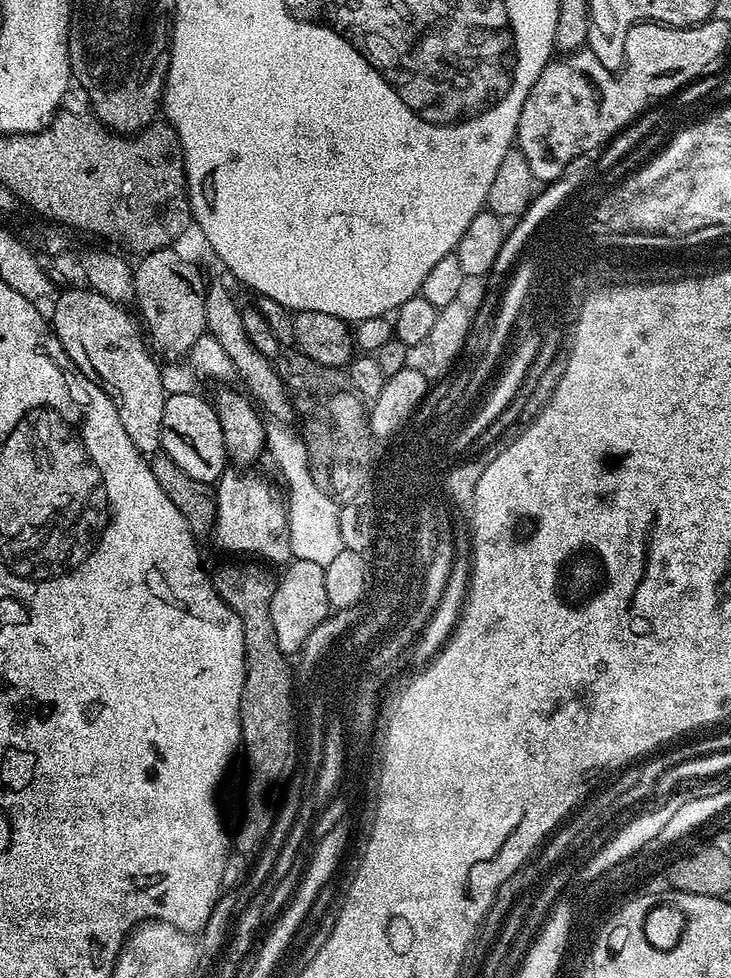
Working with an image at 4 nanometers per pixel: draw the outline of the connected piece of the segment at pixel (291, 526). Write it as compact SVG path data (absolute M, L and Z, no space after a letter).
M267 421L264 425L265 451L278 466L286 481L286 507L290 550L293 559L317 561L319 565L330 564L344 549L342 542L339 504L314 483L309 462L309 450L302 436L292 432L283 421Z

